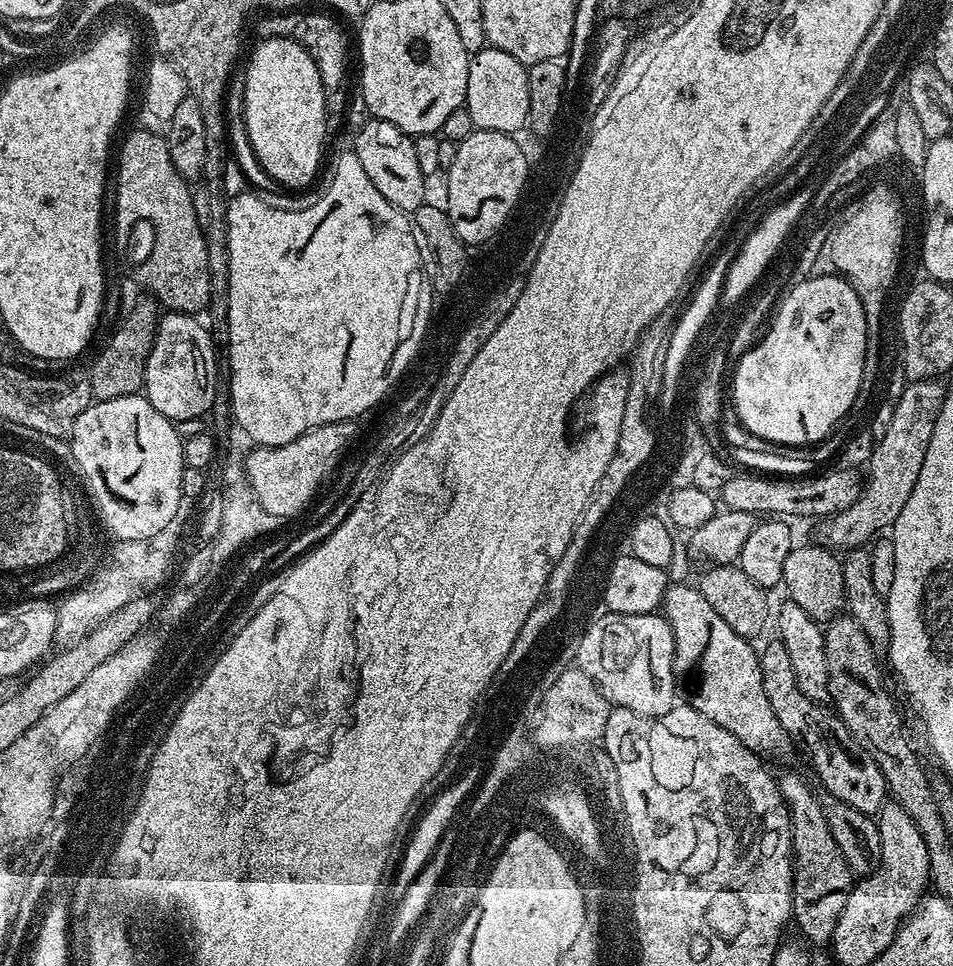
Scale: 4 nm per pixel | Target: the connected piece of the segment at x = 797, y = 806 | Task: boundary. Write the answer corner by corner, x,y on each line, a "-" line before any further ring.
784,772
778,776
778,783
780,785
780,793
782,794
782,798
784,799
785,804
788,805
788,817
790,818
790,826
791,830
791,838
792,838
792,862
793,862
793,870
792,870
792,915
791,919
796,920
796,924
800,927
800,932
805,941
809,945
815,946
815,944
824,944
827,945
829,941
831,941
832,935
834,934
834,926
838,926
838,918
842,918
842,909
846,907
846,898
852,893
854,887
854,877
852,875
852,871
850,870
850,866
846,866
846,858
842,858
842,850
838,846
838,842
834,840
834,834
830,832
830,826
826,822
826,814
822,814
822,806
820,805
820,797
814,791
812,793
812,788
807,784
806,781
803,780
802,777
799,776
796,772

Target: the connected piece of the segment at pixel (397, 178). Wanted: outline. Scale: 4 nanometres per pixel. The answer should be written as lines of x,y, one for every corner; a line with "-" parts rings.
372,118
362,126
360,132
355,133
354,140
358,162
362,162
362,170
366,170
378,194
382,194
382,198
386,198
386,202
390,202
390,206
394,206
399,212
415,214
426,203
426,178
418,167
418,157
414,155
413,137
398,130
398,126
390,122

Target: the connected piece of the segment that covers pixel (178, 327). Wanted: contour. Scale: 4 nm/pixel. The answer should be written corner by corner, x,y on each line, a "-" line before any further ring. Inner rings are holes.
165,311
159,317
153,348
146,358
143,395
167,420
207,417
216,400
216,348
195,315

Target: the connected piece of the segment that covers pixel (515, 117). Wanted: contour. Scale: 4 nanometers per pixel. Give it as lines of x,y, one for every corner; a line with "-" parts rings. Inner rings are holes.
485,46
471,57
468,66
468,99
466,107
473,125
485,132
516,134
528,123
530,90
528,69
510,54

